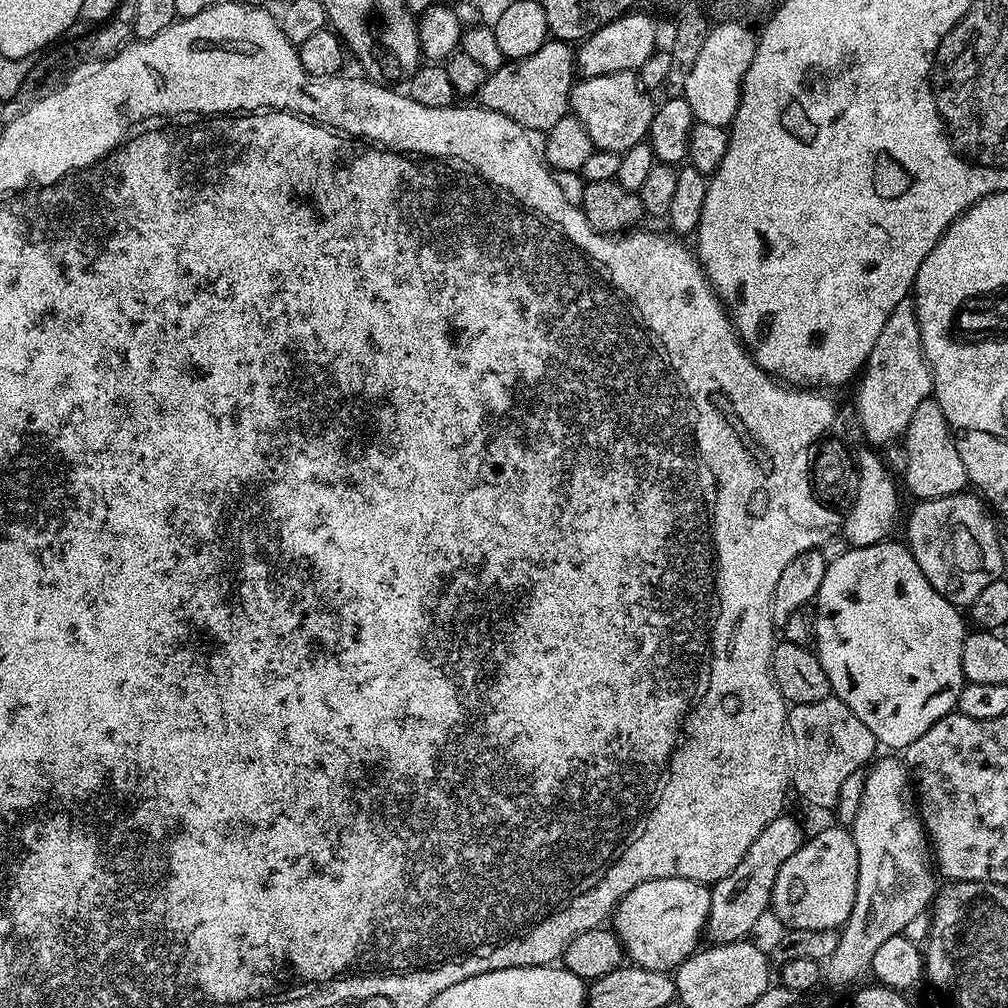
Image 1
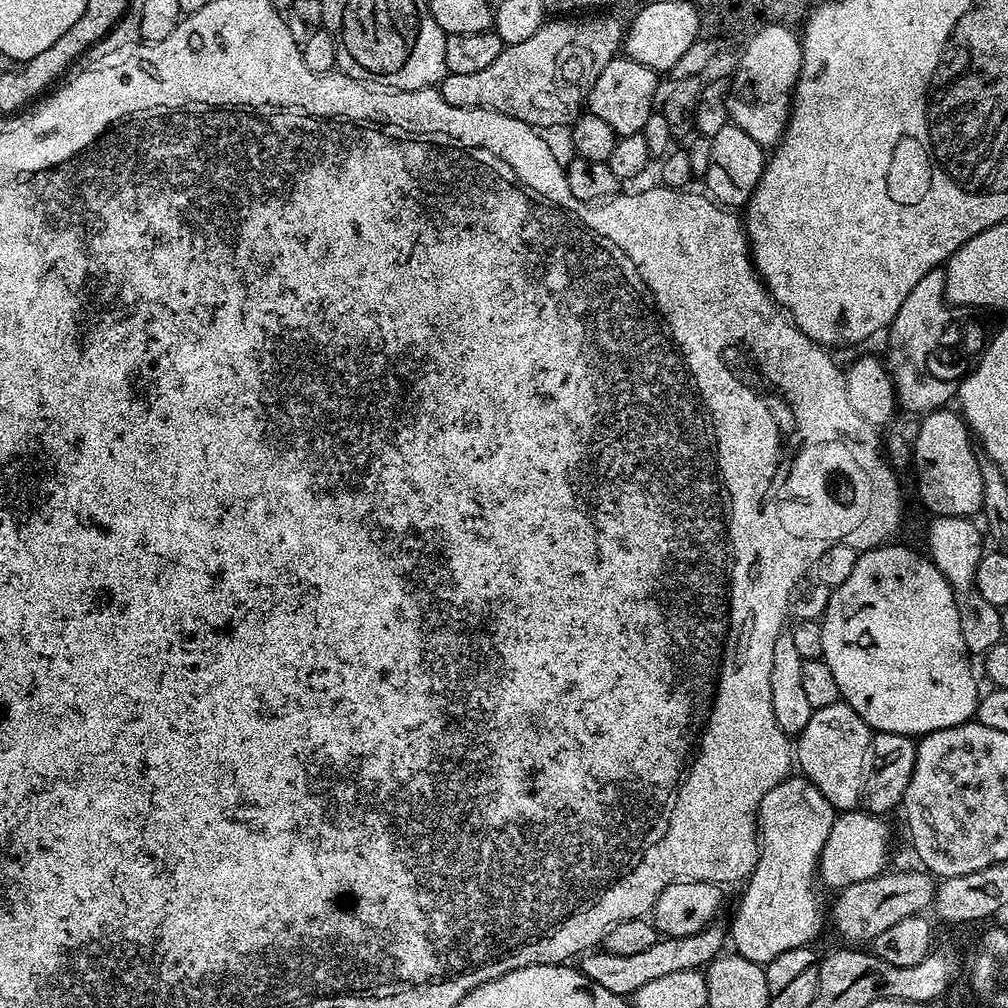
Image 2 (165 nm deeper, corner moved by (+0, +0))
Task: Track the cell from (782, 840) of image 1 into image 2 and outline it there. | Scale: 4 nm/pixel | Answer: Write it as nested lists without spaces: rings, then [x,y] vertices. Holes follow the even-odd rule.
[[[713,922],[693,936],[670,936],[657,938],[654,946],[638,954],[610,954],[603,950],[592,950],[579,961],[580,972],[590,982],[610,990],[616,996],[631,997],[638,986],[646,986],[654,978],[663,978],[666,974],[675,974],[677,970],[704,970],[721,955],[726,948],[726,928],[720,922]]]

